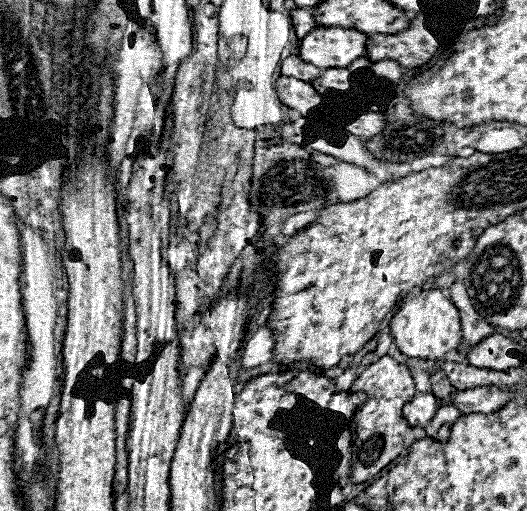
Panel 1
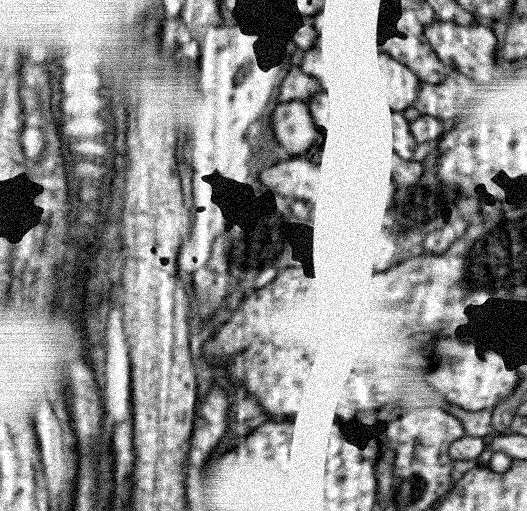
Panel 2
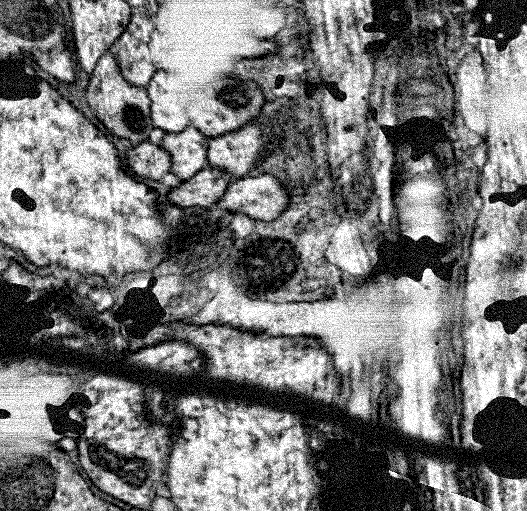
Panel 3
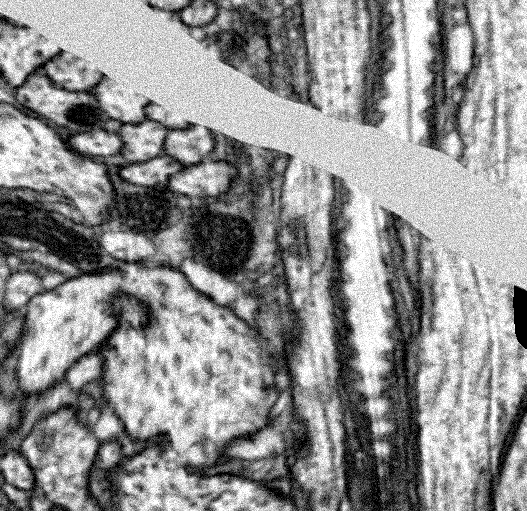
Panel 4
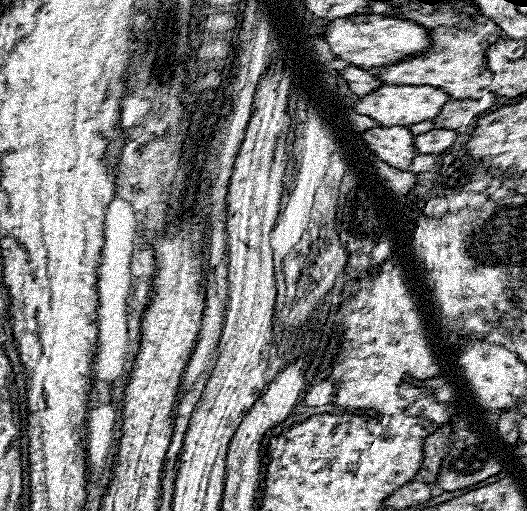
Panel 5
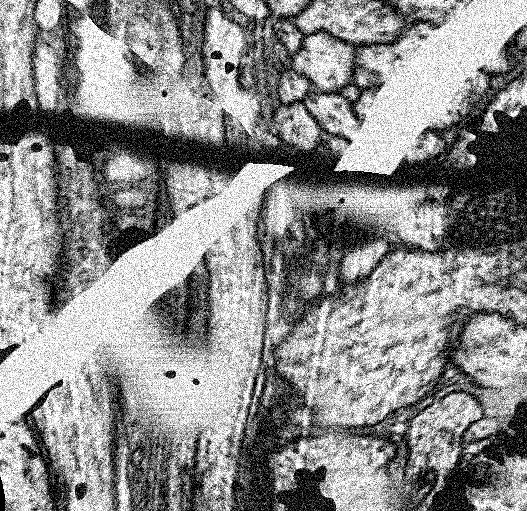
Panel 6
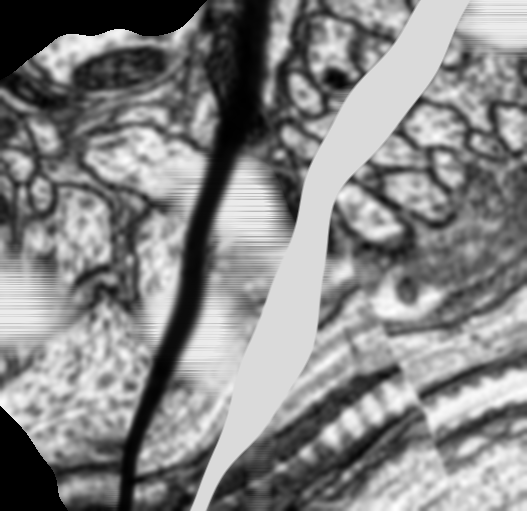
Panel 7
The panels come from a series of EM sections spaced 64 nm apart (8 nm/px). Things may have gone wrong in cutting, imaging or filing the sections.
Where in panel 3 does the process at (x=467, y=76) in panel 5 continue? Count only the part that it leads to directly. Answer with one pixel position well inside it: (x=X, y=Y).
(x=152, y=38)

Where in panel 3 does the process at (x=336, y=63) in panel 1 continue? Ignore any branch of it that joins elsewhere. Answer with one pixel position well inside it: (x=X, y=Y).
(x=166, y=98)

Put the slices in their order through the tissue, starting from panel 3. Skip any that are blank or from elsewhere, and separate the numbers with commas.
3, 4, 7, 6, 2, 5, 1

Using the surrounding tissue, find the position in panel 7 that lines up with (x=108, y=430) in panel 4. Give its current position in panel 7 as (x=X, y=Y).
(x=128, y=267)

